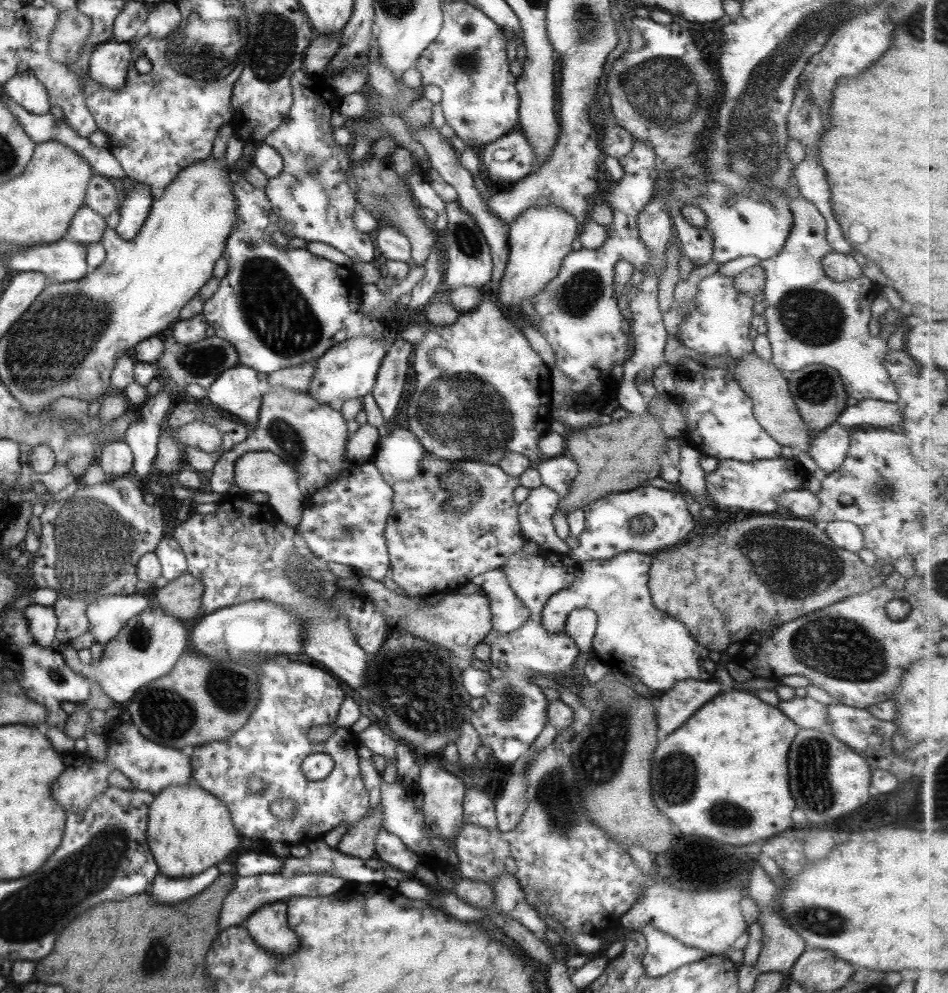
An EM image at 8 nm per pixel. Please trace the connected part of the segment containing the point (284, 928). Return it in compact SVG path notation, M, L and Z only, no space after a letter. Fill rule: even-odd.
M286 902L263 905L246 918L246 929L253 942L271 956L289 956L299 948L297 935L287 926Z

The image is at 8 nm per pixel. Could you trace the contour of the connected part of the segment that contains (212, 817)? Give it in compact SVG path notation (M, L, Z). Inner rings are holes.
M192 781L187 785L165 787L152 797L145 839L157 863L157 874L172 879L197 875L225 860L225 856L239 846L239 834L227 807Z

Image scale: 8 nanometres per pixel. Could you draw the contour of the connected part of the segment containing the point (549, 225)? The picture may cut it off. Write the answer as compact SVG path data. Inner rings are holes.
M555 205L529 207L508 225L509 256L495 297L501 308L503 305L511 310L521 308L521 299L531 299L557 276L563 257L572 251L571 241L577 237L579 225L565 209Z

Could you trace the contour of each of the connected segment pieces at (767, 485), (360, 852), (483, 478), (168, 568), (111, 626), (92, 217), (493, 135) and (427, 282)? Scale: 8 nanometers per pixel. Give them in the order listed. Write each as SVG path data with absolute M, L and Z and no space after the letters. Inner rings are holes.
M779 456L774 459L751 460L739 462L738 460L720 460L716 469L706 474L706 494L718 508L736 510L751 510L757 515L775 515L778 507L776 499L791 490L803 489L803 482L811 474L803 469L795 458Z
M377 802L377 806L373 810L369 810L369 815L363 820L347 826L345 833L338 841L336 849L345 856L365 860L376 857L375 852L375 835L381 829L381 821L383 821L383 806L381 802Z
M395 428L389 434L379 437L377 441L375 454L371 458L371 462L381 475L392 491L391 511L387 518L384 528L384 537L386 550L388 551L389 564L391 564L391 580L397 584L398 589L403 589L403 596L411 598L422 598L437 593L453 592L460 588L463 584L467 584L470 580L481 572L487 572L493 568L499 568L505 564L508 557L514 554L525 544L525 536L521 532L521 526L518 524L518 504L512 498L513 490L519 486L518 477L508 476L496 464L483 464L473 462L455 462L451 463L445 459L437 459L431 452L425 450L421 443L415 438L411 431L405 428Z
M164 535L155 548L154 554L160 564L161 578L175 580L186 572L186 559L181 548L171 535Z
M139 592L128 595L107 594L97 597L85 609L88 631L97 644L107 644L125 624L147 608L147 599Z
M83 205L73 215L63 239L82 243L83 245L101 242L105 227L105 218L95 214L91 208Z
M449 2L440 6L442 23L438 36L419 55L415 68L421 76L421 85L433 85L441 89L440 106L445 124L454 130L454 136L461 139L471 150L483 149L497 138L508 134L518 124L518 92L515 90L516 78L508 70L505 55L507 38L502 31L483 12L465 2Z
M438 243L433 246L433 250L429 253L422 266L425 268L425 273L423 273L423 277L420 278L409 293L408 307L416 311L422 310L430 302L429 300L435 294L437 286L442 280L442 275L439 271Z

